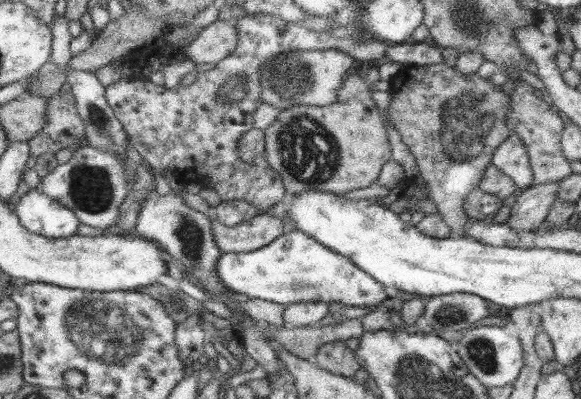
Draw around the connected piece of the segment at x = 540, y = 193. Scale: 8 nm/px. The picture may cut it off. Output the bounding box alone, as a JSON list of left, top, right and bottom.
[507,181,559,231]

